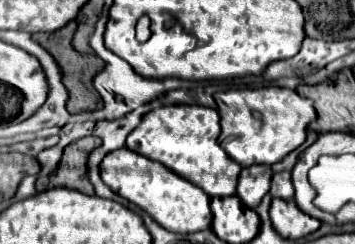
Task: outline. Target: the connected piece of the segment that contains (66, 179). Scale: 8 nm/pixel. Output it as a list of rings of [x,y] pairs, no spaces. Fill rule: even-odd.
[[[84,137],[76,143],[70,143],[64,149],[64,157],[58,169],[50,175],[54,187],[68,187],[82,191],[86,195],[94,195],[94,187],[88,181],[88,155],[96,149],[100,141],[96,137]]]

